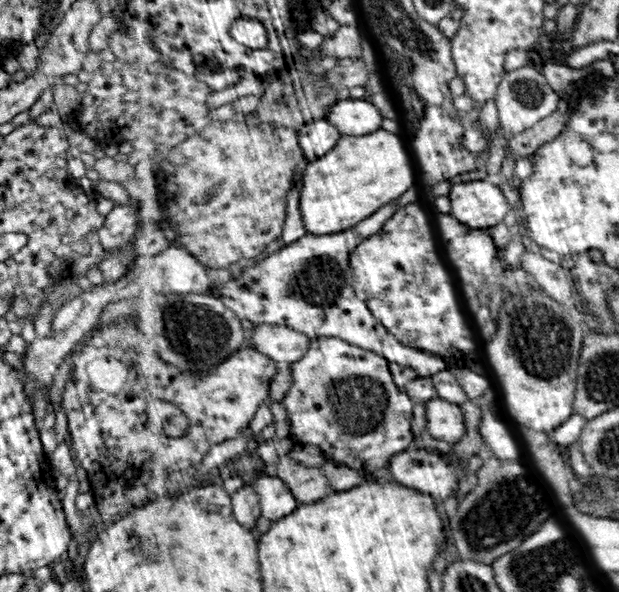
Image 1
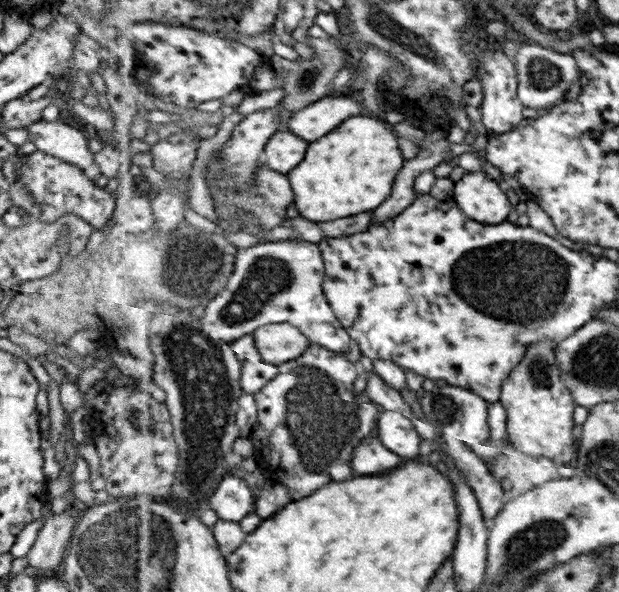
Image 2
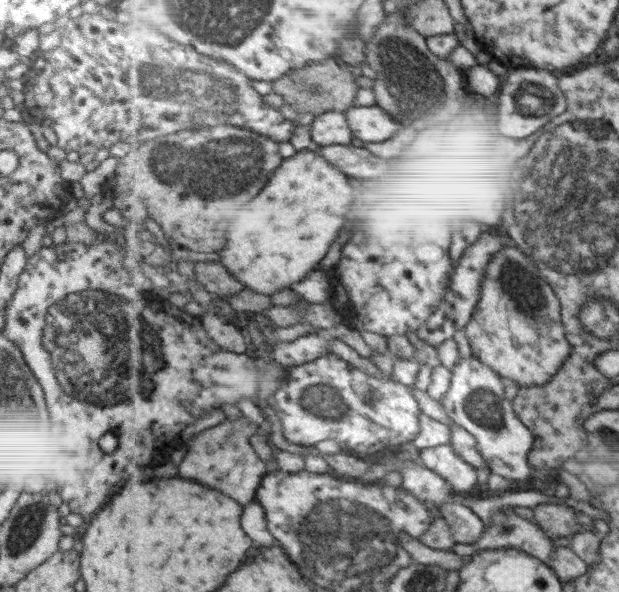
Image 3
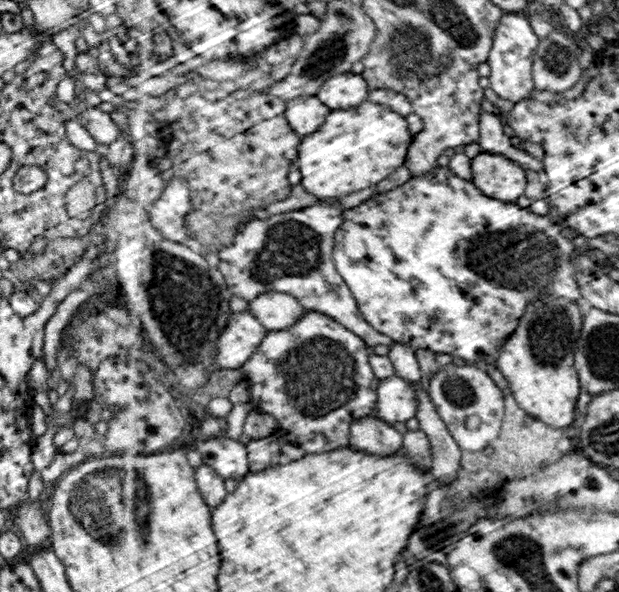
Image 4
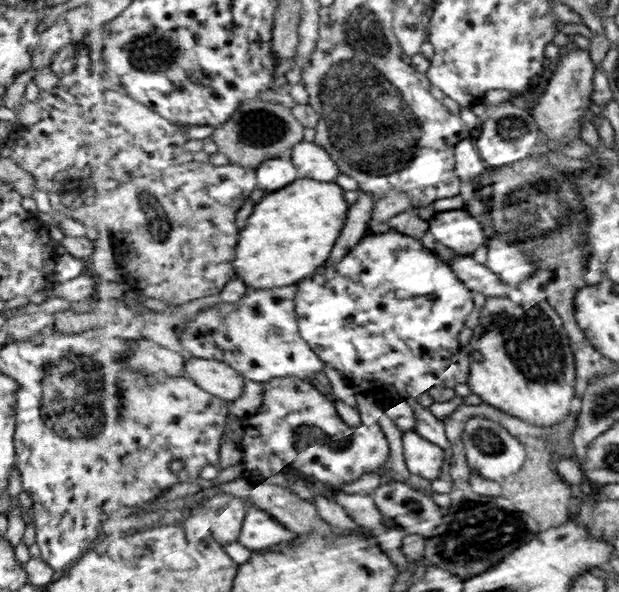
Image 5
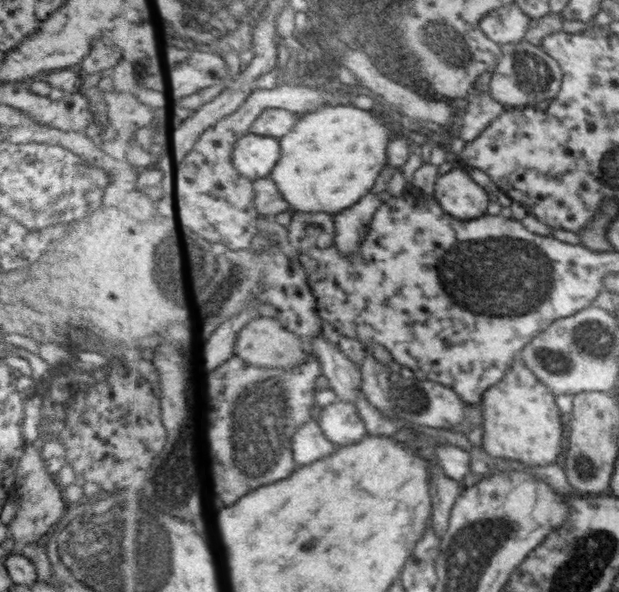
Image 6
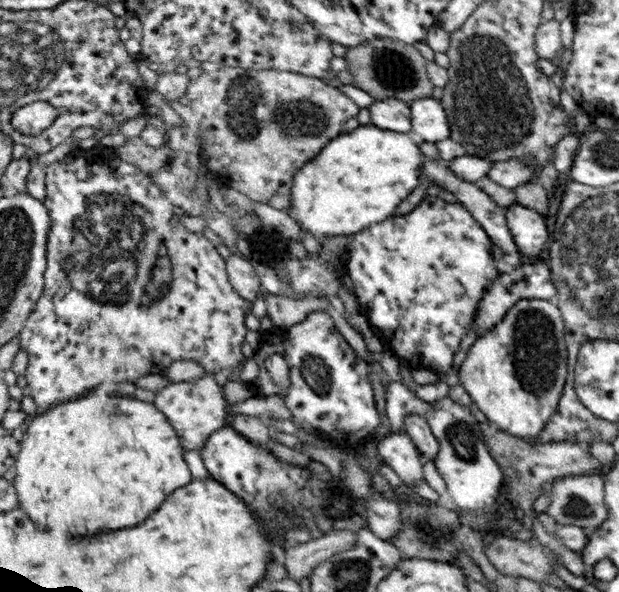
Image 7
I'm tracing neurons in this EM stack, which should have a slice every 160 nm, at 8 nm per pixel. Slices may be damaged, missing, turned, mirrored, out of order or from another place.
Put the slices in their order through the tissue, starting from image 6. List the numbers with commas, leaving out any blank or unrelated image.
6, 2, 4, 1, 5, 7, 3

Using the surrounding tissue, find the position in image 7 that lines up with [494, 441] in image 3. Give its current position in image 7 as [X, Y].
[459, 463]

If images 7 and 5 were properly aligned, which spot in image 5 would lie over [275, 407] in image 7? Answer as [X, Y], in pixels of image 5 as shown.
[302, 470]

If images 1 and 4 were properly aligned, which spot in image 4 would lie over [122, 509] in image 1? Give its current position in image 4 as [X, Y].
[92, 460]

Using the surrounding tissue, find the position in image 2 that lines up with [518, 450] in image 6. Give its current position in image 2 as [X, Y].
[539, 455]

